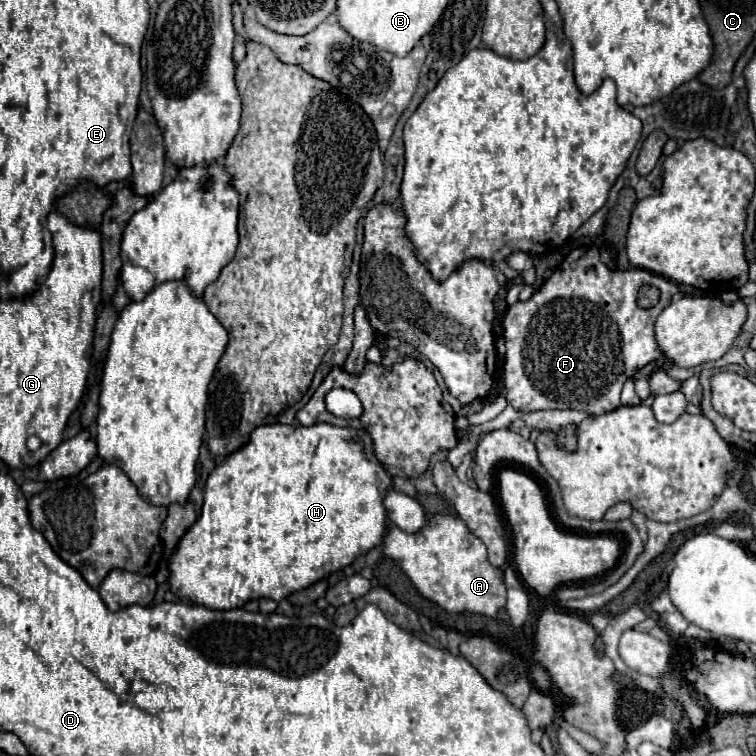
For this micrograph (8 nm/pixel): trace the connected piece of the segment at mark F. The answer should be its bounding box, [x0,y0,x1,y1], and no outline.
[503,247,679,416]

